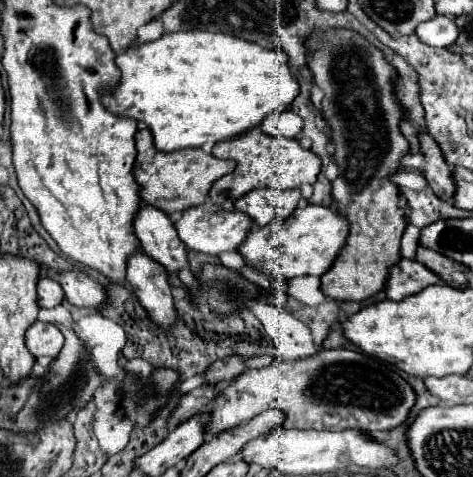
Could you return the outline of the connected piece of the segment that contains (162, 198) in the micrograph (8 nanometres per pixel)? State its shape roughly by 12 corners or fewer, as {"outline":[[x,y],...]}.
{"outline":[[135,135],[145,203],[181,213],[235,169],[203,149],[157,151]]}

